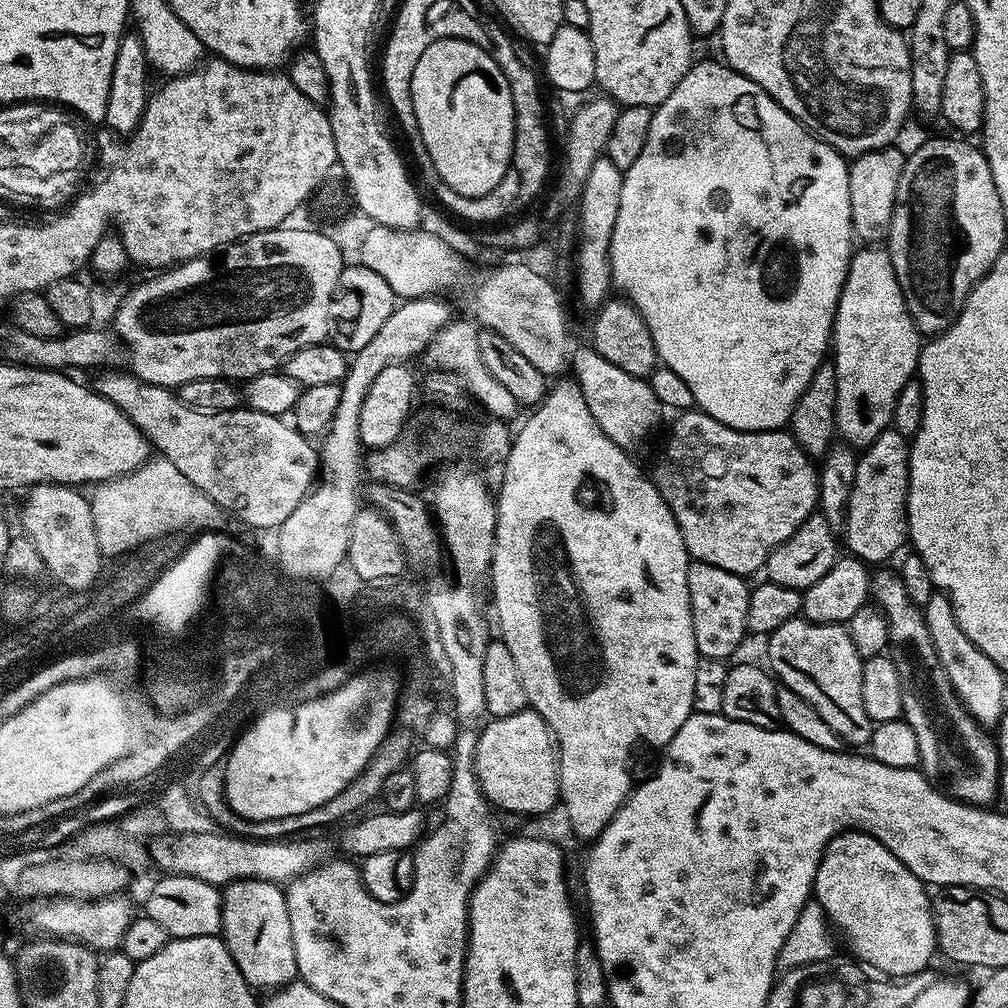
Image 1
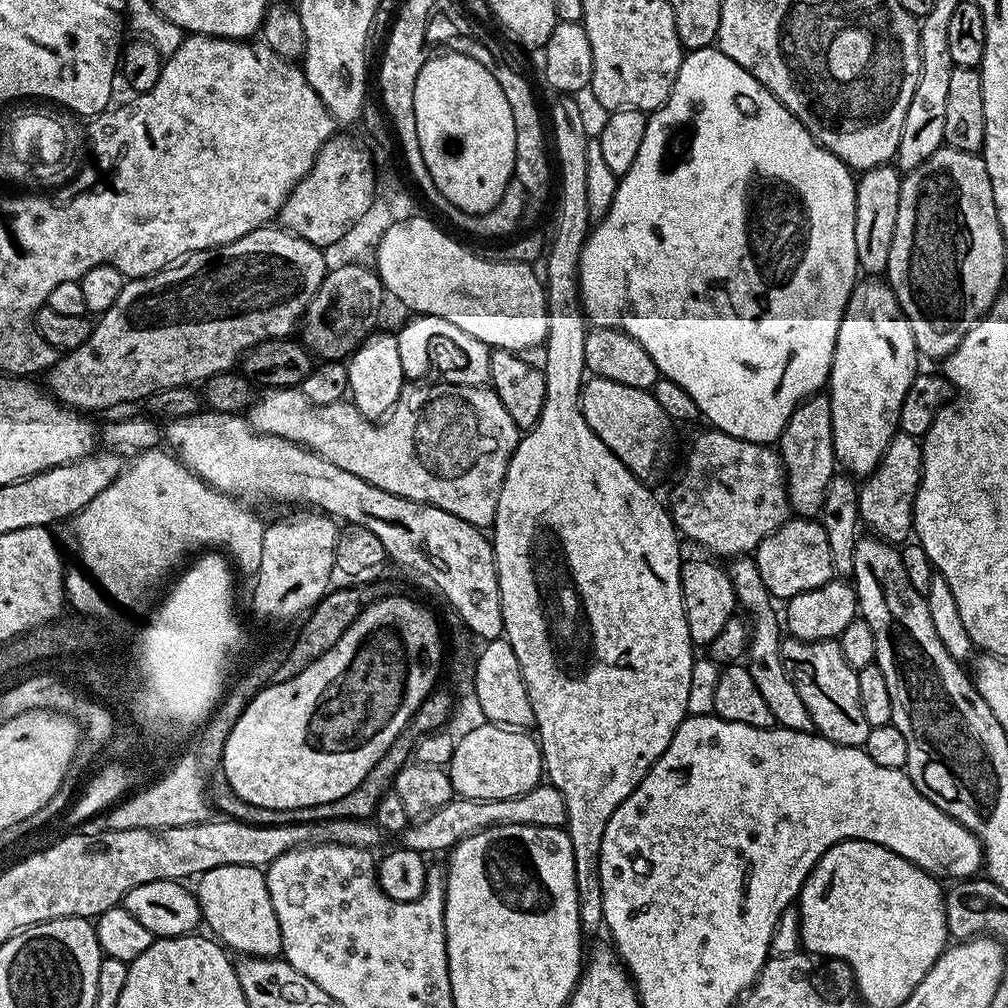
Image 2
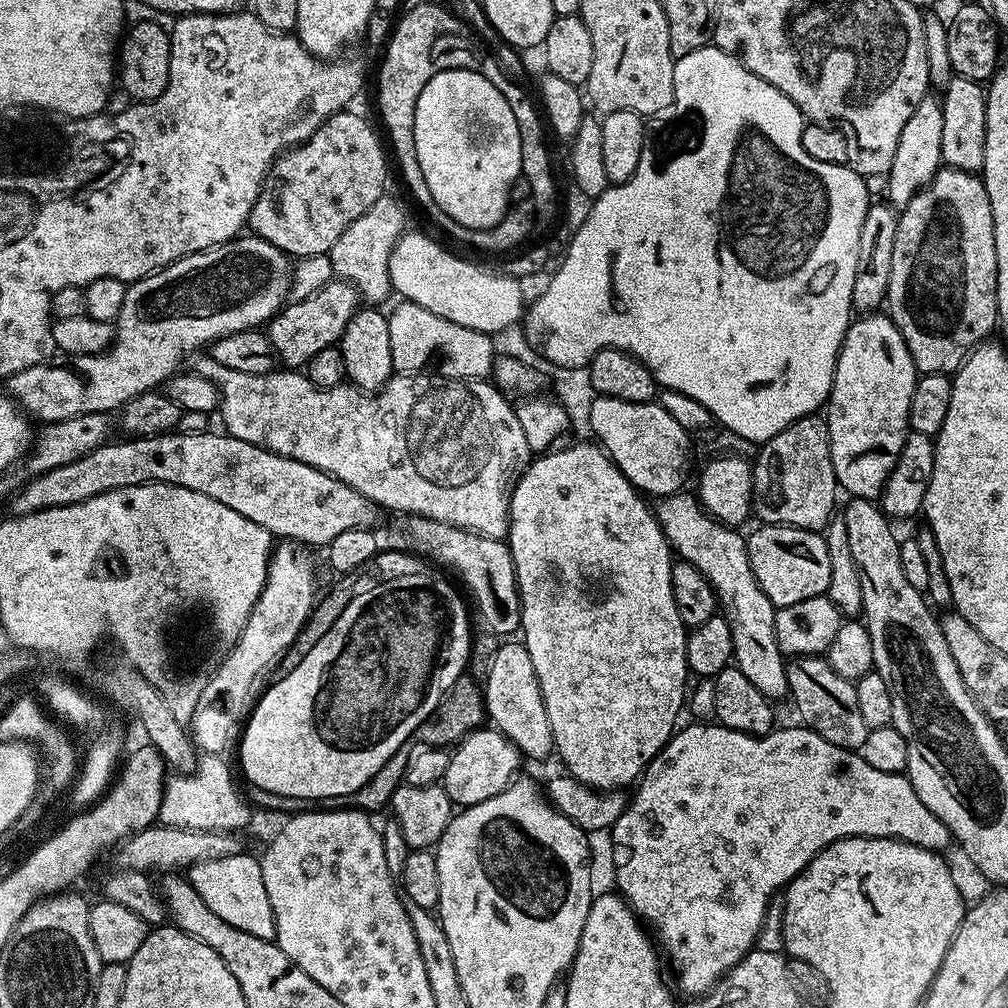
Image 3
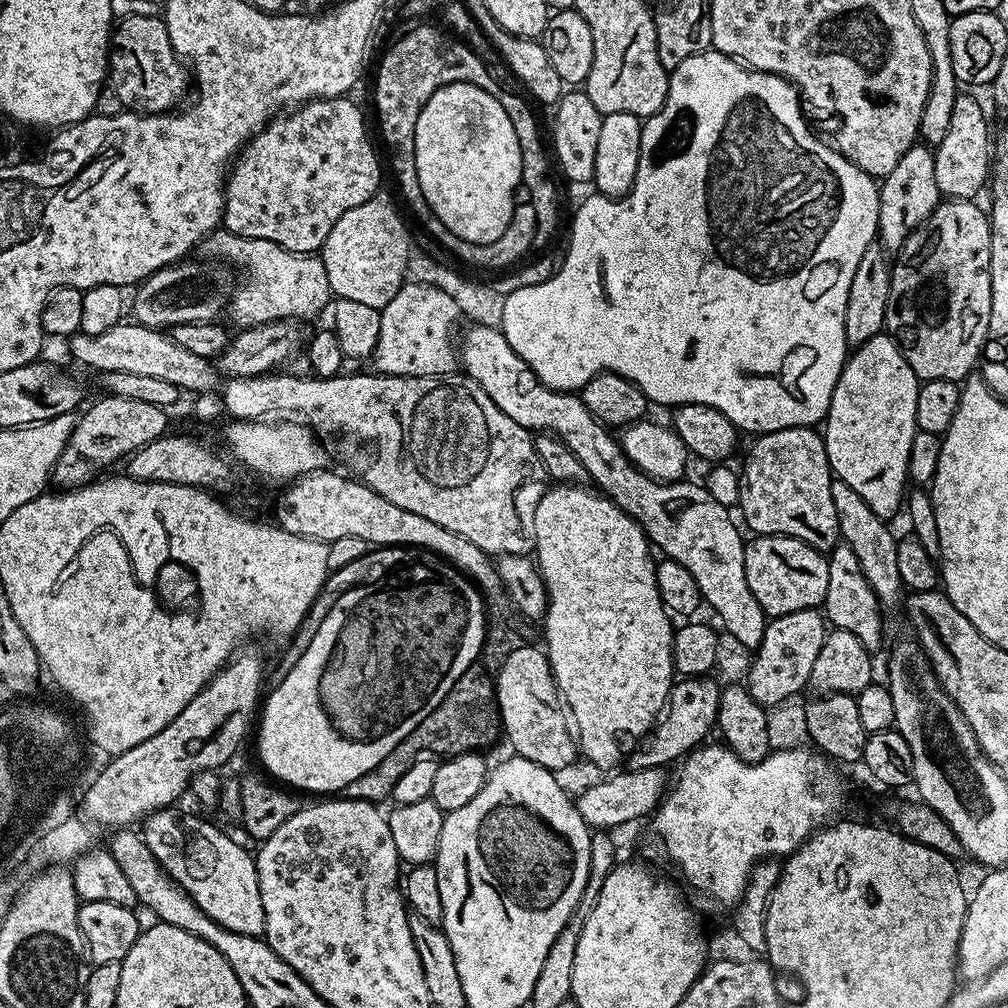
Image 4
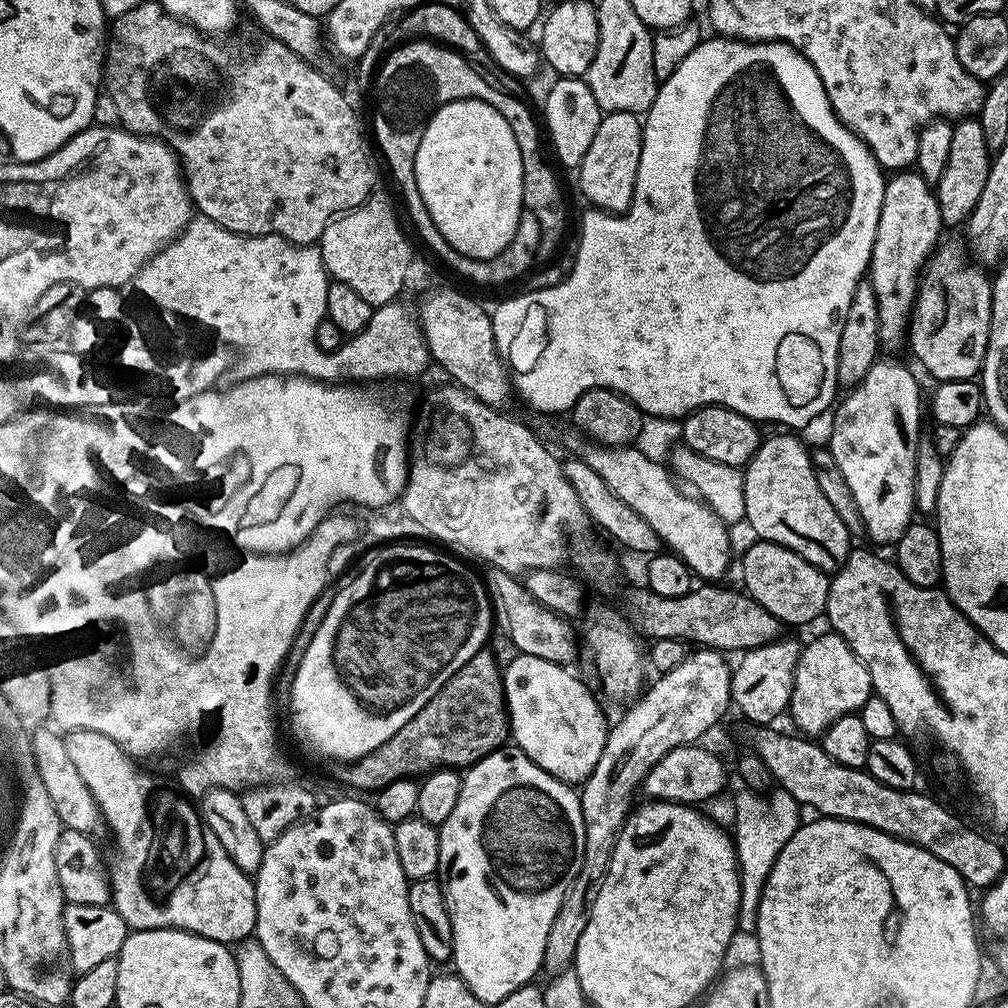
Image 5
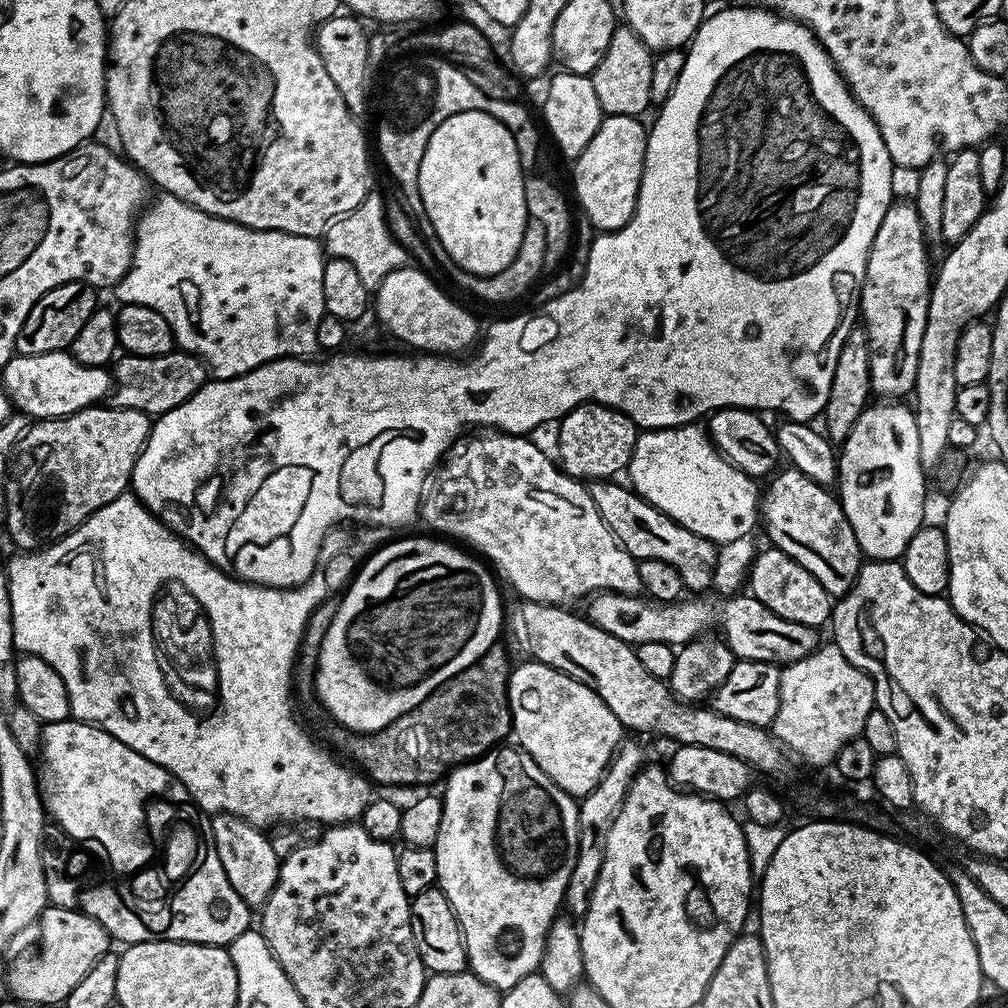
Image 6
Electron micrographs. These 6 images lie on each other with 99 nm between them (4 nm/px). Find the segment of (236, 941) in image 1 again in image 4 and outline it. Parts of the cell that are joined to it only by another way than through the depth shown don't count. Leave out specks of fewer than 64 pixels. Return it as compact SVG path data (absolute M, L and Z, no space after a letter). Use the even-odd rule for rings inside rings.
M175 807L161 808L153 812L142 824L142 835L150 854L168 872L168 876L186 894L190 894L192 901L218 926L232 930L234 934L263 937L264 911L262 910L262 890L258 886L258 870L253 853L247 852L236 840L231 840L220 828L215 828L208 820L200 816L191 816L188 812L175 812Z

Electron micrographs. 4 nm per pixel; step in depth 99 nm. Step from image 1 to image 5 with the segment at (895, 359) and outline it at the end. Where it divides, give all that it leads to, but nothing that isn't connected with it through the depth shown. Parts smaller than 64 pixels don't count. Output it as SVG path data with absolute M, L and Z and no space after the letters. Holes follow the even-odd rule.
M877 359L869 373L862 378L859 385L851 389L847 393L848 396L844 401L841 399L835 405L834 413L836 417L832 420L832 444L830 443L830 451L834 454L834 462L838 462L838 470L842 470L843 476L846 478L846 486L850 486L850 494L854 494L854 502L858 502L858 512L862 514L862 522L864 523L864 532L869 535L876 544L888 544L895 546L902 538L902 534L908 525L913 523L914 513L916 512L916 503L914 502L914 478L916 477L916 458L918 455L917 444L922 439L920 433L920 388L916 385L916 376L904 364L899 364L896 360Z

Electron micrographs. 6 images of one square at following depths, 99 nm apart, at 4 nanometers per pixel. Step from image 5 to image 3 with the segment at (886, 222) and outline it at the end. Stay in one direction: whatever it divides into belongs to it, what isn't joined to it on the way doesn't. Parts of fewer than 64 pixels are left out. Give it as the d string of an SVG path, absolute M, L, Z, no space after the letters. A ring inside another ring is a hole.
M925 98L914 106L914 114L898 137L898 150L894 150L894 162L886 174L888 180L887 203L902 210L914 198L914 194L925 188L942 167L942 103L939 99Z

